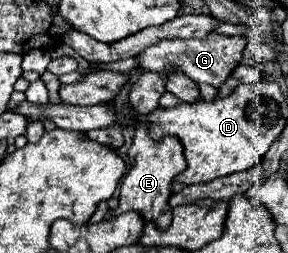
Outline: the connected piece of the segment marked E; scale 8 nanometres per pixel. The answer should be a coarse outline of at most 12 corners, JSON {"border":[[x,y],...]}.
{"border":[[140,124],[128,150],[118,208],[166,230],[176,172],[186,168],[174,138],[150,142]]}

